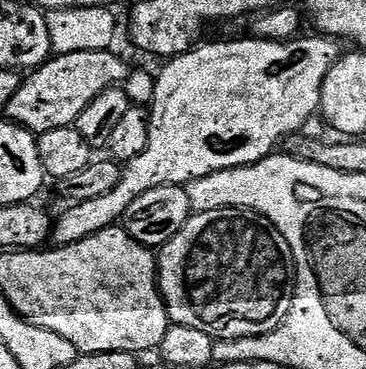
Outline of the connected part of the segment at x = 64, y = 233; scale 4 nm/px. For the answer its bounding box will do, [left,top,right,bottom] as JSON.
[50,35,342,246]

